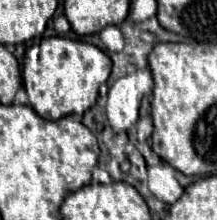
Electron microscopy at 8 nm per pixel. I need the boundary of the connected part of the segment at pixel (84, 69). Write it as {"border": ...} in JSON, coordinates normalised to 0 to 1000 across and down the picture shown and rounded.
{"border":[[[194,168],[189,195],[138,209],[101,314],[106,391],[134,477],[198,541],[281,541],[300,523],[382,523],[419,495],[456,432],[456,386],[512,341],[512,268],[456,214],[309,168]]]}

